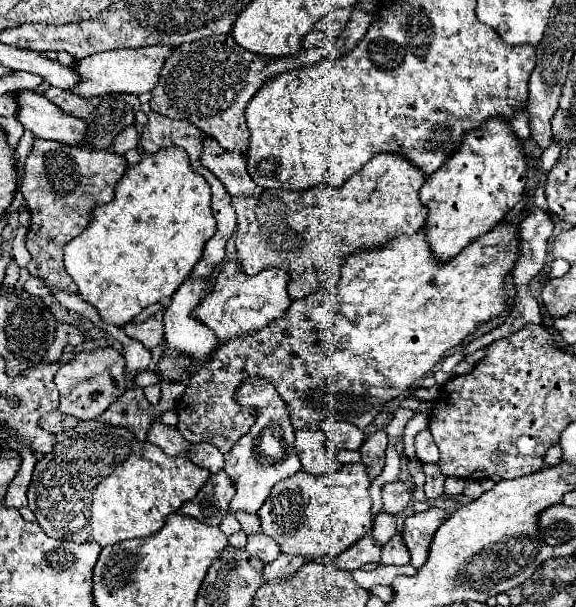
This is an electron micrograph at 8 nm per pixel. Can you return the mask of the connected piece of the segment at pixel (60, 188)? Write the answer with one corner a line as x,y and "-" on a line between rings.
34,139
34,147
24,161
24,177
20,183
24,201
28,203
32,223
26,235
26,247
32,255
28,271
64,291
76,293
74,281
64,271
62,249
68,241
78,237
90,223
92,209
100,201
114,199
114,187
124,175
128,163
122,155
110,151
84,149
48,139

